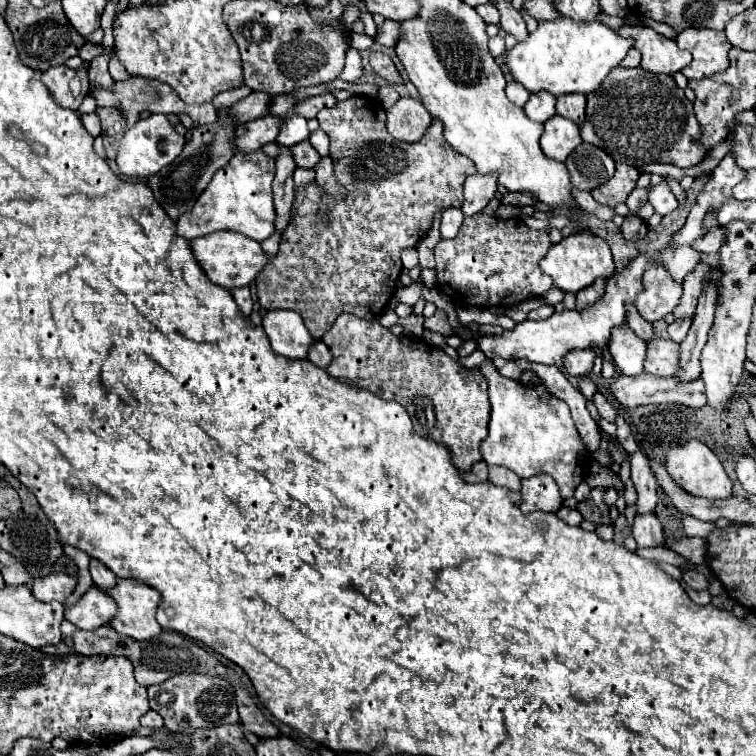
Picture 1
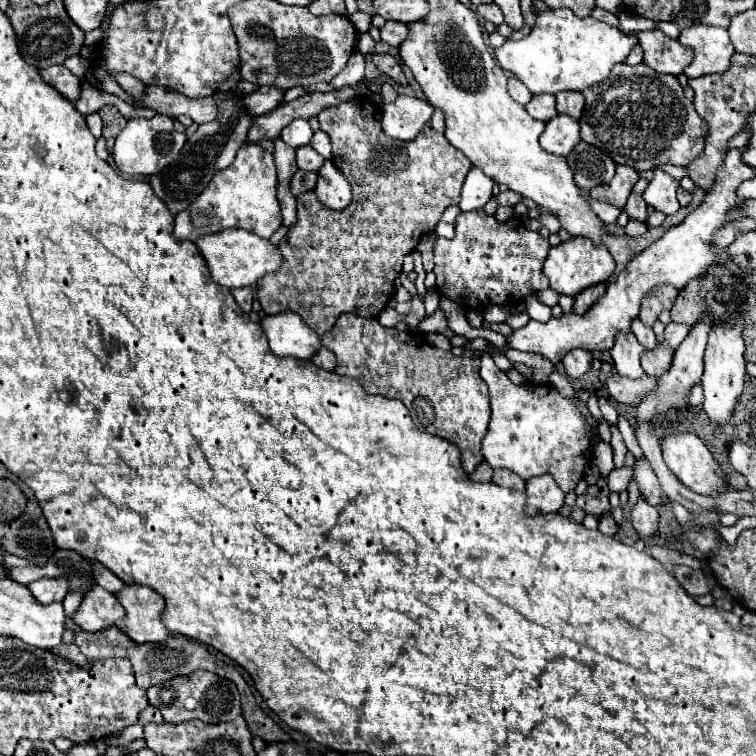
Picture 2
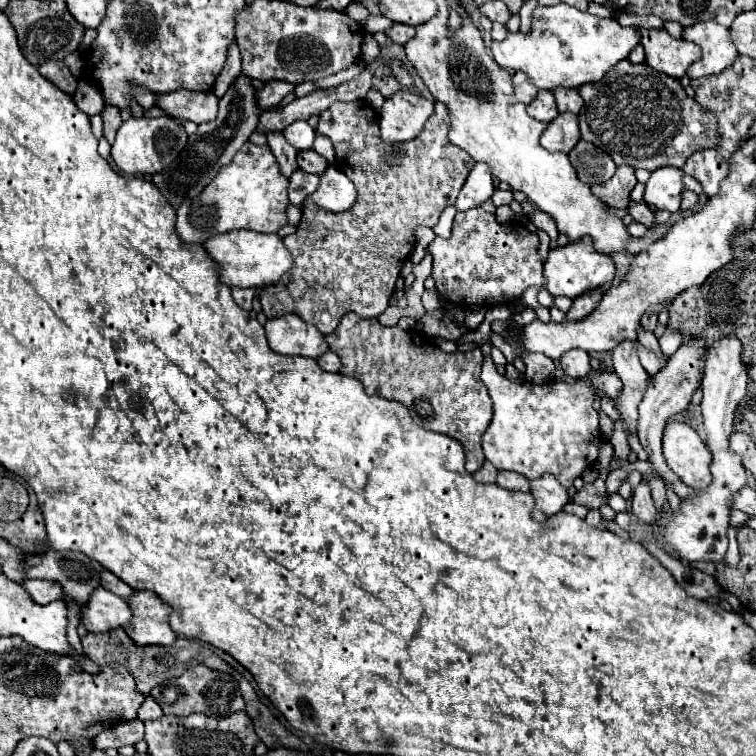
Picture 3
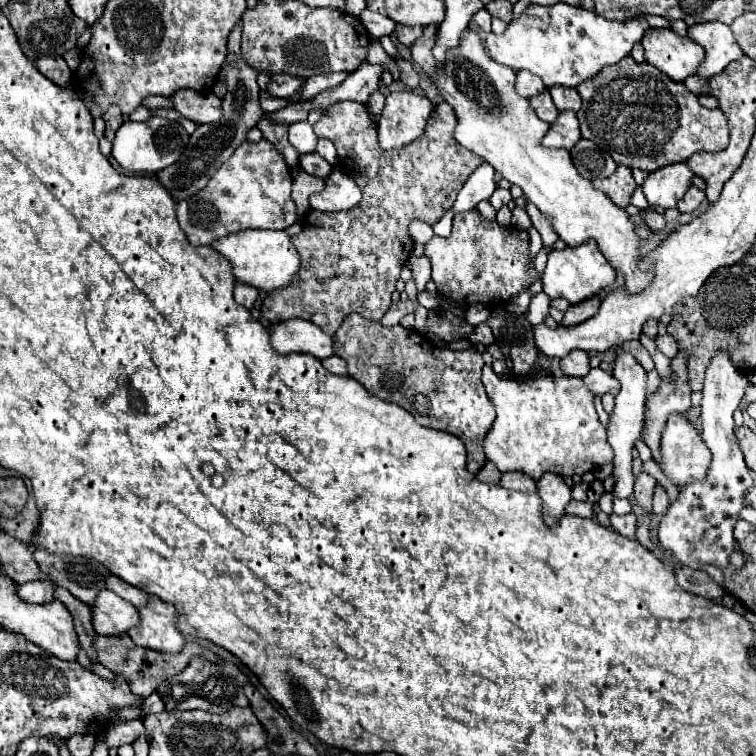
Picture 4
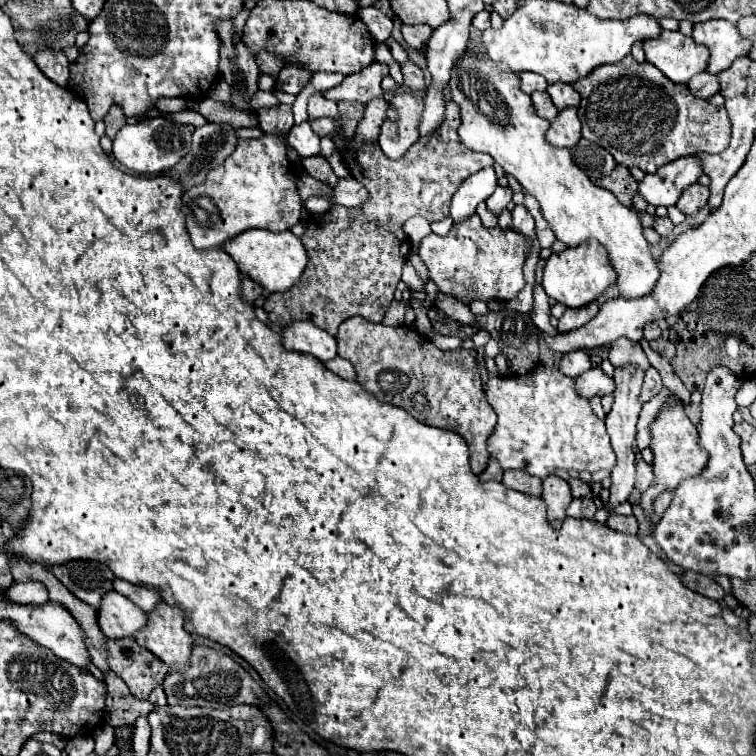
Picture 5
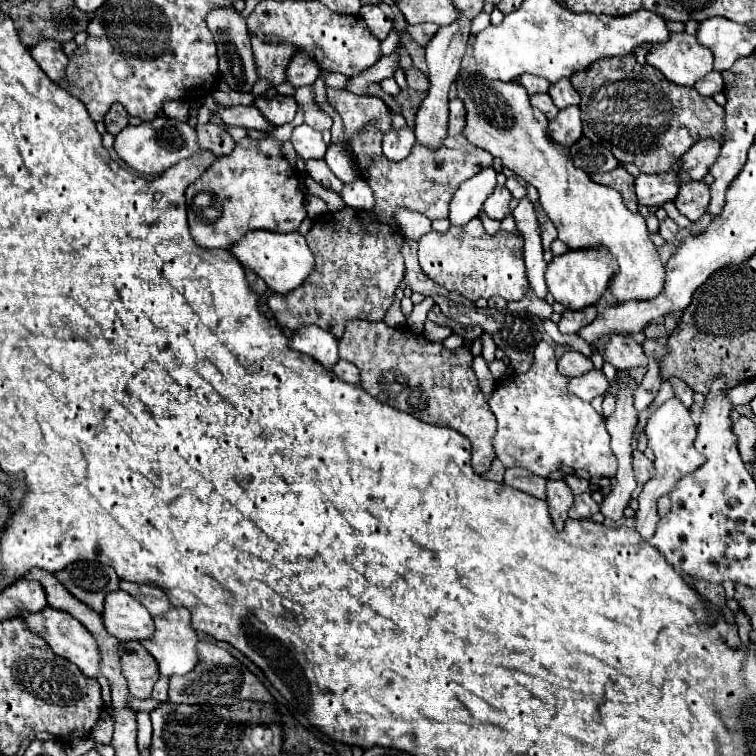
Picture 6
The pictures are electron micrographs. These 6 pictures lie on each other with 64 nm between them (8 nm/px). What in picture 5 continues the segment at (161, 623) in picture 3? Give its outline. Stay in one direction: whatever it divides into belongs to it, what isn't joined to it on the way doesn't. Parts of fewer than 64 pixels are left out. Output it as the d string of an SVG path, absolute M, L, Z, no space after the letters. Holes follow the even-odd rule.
M160 602L148 612L148 624L142 632L134 634L134 640L166 662L172 672L182 672L188 666L192 652L192 636L184 630L184 612L176 606Z

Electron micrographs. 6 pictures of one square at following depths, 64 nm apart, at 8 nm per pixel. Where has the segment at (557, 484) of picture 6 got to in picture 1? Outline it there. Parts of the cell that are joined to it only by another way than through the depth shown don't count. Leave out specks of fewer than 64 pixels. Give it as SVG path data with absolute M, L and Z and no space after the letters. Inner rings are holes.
M546 474L524 478L520 494L522 494L520 510L524 514L536 512L536 510L558 512L558 508L562 506L562 498L560 498L558 486L554 484L552 476L546 476Z

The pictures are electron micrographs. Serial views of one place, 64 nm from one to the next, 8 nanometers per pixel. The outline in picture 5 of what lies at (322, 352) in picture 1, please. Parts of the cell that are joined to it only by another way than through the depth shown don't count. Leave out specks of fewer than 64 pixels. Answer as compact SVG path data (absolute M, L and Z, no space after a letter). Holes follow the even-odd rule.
M336 356L334 360L328 360L328 364L324 364L330 372L334 372L336 376L340 378L346 378L346 380L356 380L356 372L352 368L352 364L340 356Z

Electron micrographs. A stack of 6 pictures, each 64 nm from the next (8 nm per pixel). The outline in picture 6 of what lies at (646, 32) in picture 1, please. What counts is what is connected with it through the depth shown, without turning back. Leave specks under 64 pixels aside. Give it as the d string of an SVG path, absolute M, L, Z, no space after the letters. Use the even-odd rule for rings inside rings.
M672 32L666 44L652 44L646 60L680 86L694 86L696 80L712 72L714 62L712 52L686 32Z

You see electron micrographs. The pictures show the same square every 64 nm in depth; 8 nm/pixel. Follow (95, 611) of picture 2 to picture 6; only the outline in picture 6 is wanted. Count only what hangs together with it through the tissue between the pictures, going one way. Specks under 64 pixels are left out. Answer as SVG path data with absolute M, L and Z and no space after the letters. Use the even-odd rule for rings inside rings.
M122 590L110 592L106 596L102 620L106 624L106 630L122 642L146 640L154 632L154 620L150 612Z

